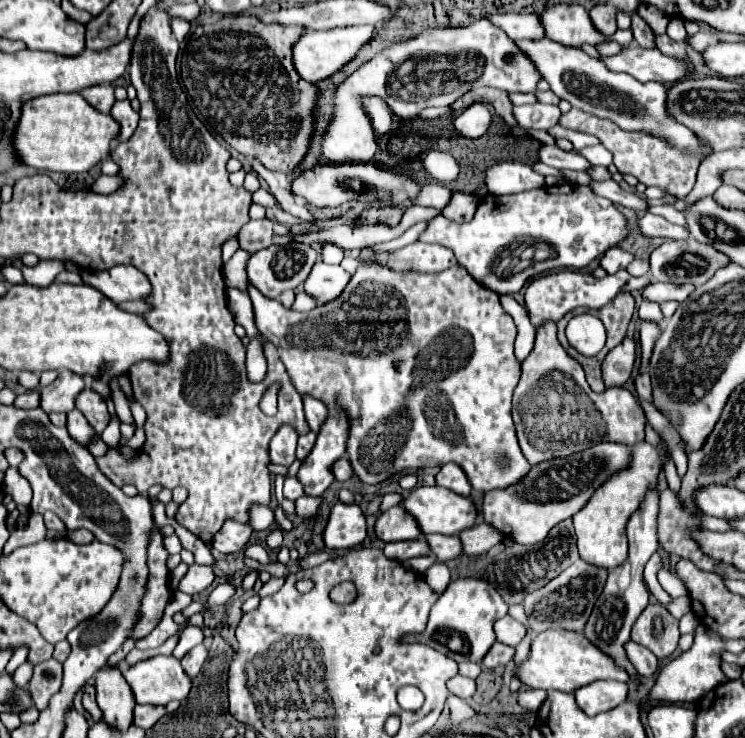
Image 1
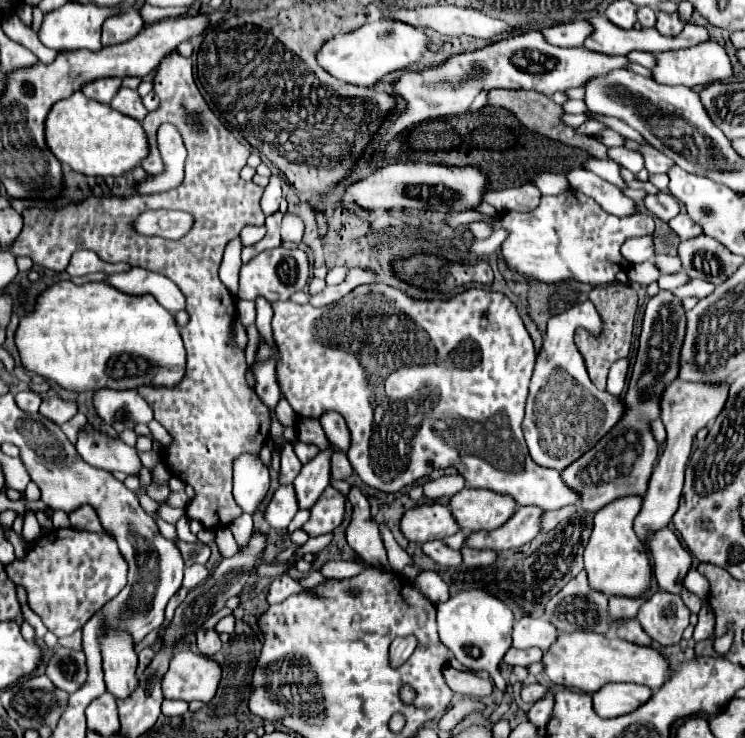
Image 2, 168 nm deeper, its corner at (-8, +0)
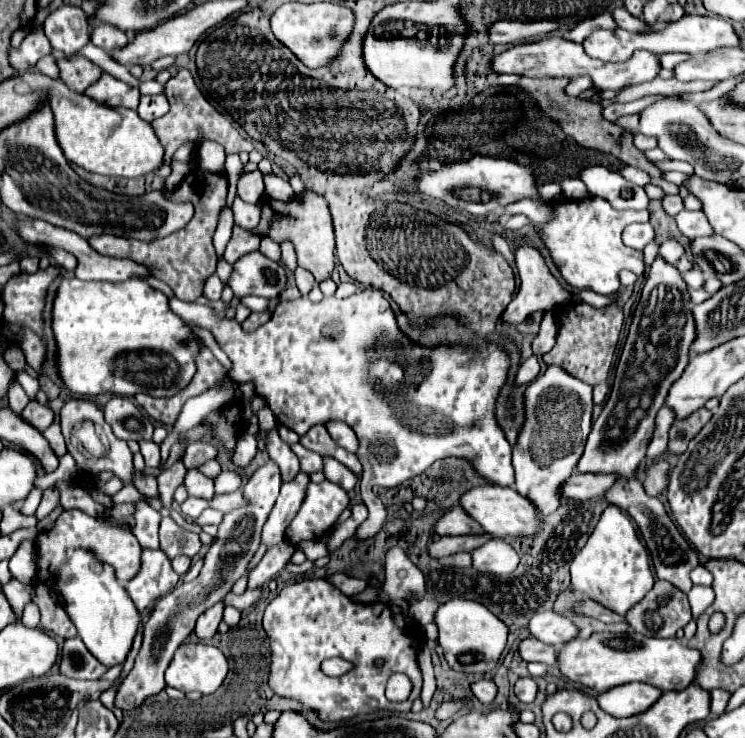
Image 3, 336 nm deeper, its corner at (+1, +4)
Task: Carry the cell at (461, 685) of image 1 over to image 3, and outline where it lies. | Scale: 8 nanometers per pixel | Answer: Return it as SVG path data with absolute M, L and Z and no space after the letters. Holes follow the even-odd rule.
M481 679L481 681L471 683L471 691L481 703L491 703L495 699L495 695L497 695L497 687L495 687L495 683L491 679Z

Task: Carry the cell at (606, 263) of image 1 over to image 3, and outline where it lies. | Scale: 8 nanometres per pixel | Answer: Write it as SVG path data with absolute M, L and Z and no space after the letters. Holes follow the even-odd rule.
M633 223L623 231L623 243L637 251L643 251L645 245L653 241L653 227L649 223Z

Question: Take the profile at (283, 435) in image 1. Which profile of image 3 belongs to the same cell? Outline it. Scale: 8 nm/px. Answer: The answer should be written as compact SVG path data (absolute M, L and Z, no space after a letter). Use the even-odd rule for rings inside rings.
M271 459L259 467L253 477L243 487L245 499L249 499L247 507L235 509L223 517L223 523L219 525L217 541L209 547L205 555L205 565L201 573L185 583L177 585L173 591L169 591L165 597L161 597L151 613L151 617L145 623L143 629L143 647L135 659L135 667L127 675L127 679L117 687L115 695L115 707L121 711L131 711L141 707L149 697L159 695L165 689L163 673L175 653L175 649L185 641L185 637L193 631L197 617L213 607L213 603L219 603L231 587L247 573L249 561L253 559L255 551L261 545L261 527L267 521L267 515L271 507L275 505L275 499L279 495L281 487L281 471L277 471L277 465L271 463Z

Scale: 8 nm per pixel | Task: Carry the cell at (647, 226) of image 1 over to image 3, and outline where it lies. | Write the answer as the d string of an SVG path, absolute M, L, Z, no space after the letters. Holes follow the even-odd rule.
M681 211L681 213L675 215L675 221L677 221L679 231L689 239L713 235L711 225L707 223L705 215L701 215L701 211Z

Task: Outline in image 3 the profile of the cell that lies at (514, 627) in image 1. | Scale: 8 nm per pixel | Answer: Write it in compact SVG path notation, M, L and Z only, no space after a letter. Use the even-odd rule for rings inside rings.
M543 611L543 613L533 615L533 619L527 625L527 631L531 637L541 639L543 643L555 645L555 647L577 637L575 625L569 619L553 613L553 611Z

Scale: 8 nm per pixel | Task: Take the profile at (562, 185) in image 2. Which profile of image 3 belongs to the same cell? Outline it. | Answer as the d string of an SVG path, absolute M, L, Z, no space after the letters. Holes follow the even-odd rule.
M563 179L559 185L561 185L561 193L567 199L581 199L581 197L589 195L587 189L585 189L585 185L579 179Z

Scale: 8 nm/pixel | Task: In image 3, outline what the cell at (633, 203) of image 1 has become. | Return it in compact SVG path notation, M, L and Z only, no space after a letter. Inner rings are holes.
M665 195L665 197L661 197L661 203L663 203L663 209L667 215L677 215L683 209L683 201L679 195Z

